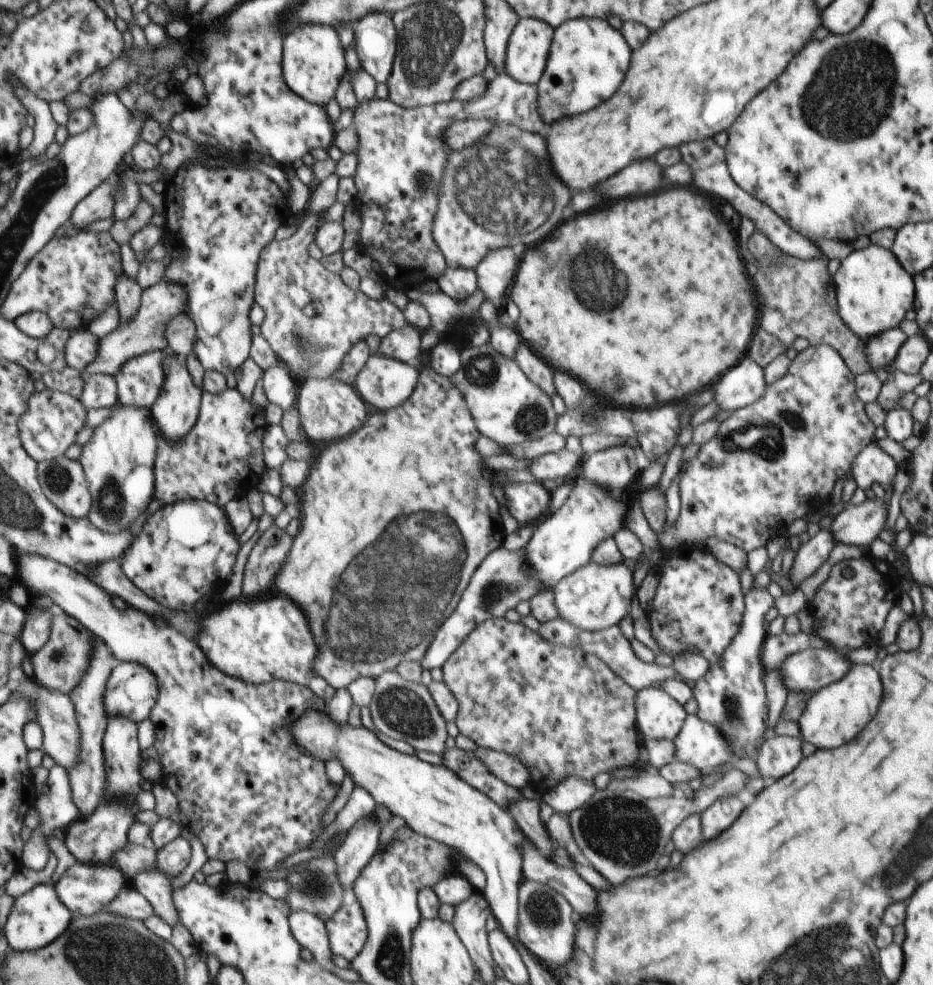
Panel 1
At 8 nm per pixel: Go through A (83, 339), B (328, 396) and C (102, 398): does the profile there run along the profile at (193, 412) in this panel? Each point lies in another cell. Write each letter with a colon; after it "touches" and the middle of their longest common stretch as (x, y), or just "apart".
A: apart
B: apart
C: apart

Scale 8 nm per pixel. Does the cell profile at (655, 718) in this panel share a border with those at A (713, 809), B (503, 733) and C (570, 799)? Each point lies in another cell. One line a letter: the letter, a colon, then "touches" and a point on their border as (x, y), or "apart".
A: apart
B: touches (637, 717)
C: apart

